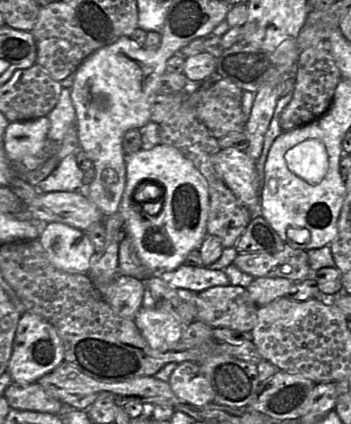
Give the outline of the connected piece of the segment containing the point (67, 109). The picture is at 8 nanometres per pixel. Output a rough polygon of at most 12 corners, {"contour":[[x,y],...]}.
{"contour":[[69,88],[47,117],[47,138],[61,143],[77,122]]}

